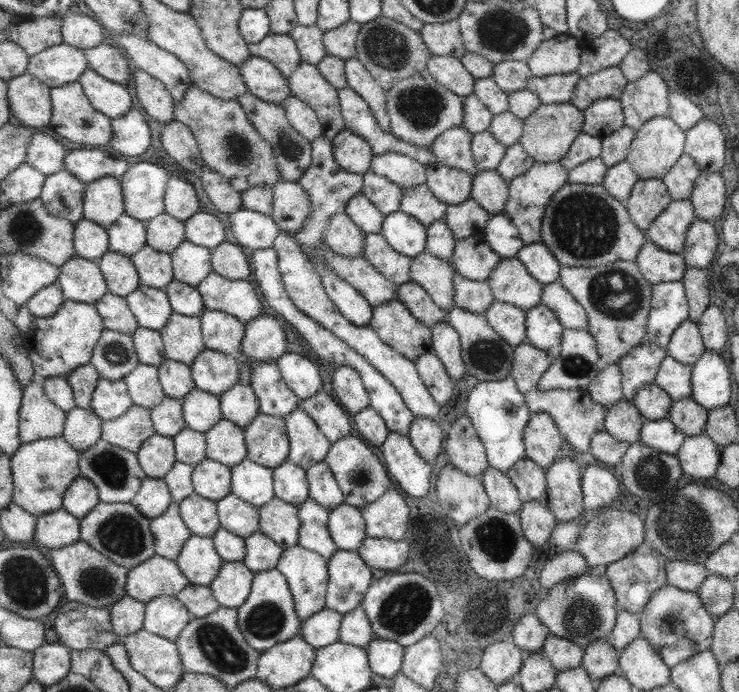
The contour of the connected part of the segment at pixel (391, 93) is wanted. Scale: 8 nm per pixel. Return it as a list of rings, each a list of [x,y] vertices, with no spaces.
[[[428,69],[400,80],[388,90],[387,96],[392,133],[415,146],[432,150],[434,142],[446,130],[461,127],[463,124],[465,116],[463,97],[437,82]]]

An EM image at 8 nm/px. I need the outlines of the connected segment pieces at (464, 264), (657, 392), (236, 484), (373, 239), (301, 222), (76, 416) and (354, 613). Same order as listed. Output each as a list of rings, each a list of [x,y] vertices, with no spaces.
[[[482,233],[458,239],[454,257],[450,261],[456,271],[471,280],[488,281],[502,261],[502,256],[491,249]]]
[[[651,382],[635,391],[631,403],[643,420],[665,419],[672,400],[664,390]]]
[[[250,460],[232,468],[232,493],[239,498],[262,507],[276,497],[274,492],[274,470]]]
[[[366,234],[363,256],[398,285],[411,281],[411,264],[414,259],[395,251],[382,234]]]
[[[285,180],[275,184],[272,218],[279,229],[289,234],[299,233],[311,215],[311,200],[299,182]]]
[[[74,408],[67,413],[64,437],[77,450],[90,449],[103,439],[102,421],[92,409]]]
[[[361,606],[345,613],[342,620],[340,641],[367,648],[376,637],[370,617]]]

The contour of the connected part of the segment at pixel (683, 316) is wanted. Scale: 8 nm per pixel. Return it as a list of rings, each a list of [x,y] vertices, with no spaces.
[[[681,281],[651,285],[646,321],[648,341],[665,351],[671,333],[685,320],[688,320],[688,304]]]

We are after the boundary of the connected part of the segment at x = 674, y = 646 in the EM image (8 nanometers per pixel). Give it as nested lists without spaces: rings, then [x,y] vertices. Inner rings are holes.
[[[666,584],[655,589],[643,610],[635,615],[640,626],[640,636],[654,647],[669,669],[710,647],[714,620],[707,614],[694,591],[687,592]]]

